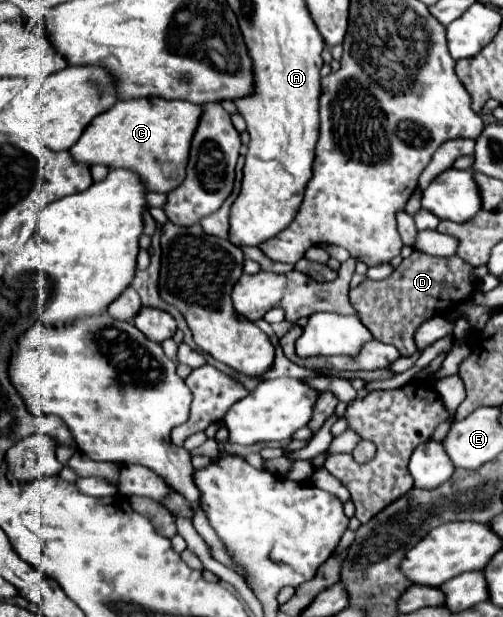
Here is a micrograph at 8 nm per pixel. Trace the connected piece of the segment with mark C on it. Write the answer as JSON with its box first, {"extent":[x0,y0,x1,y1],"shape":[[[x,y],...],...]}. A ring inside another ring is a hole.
{"extent":[71,97,203,193],"shape":[[[141,97],[141,99],[117,101],[109,111],[97,115],[89,123],[89,127],[83,131],[81,139],[71,147],[71,155],[77,161],[85,161],[89,165],[103,163],[107,167],[131,169],[131,171],[139,173],[139,177],[143,179],[143,183],[149,191],[169,193],[177,185],[181,185],[181,181],[185,179],[185,167],[187,167],[187,161],[189,161],[189,147],[191,147],[191,139],[193,139],[193,133],[199,125],[201,115],[203,115],[201,105],[181,101],[181,99],[167,101],[167,99],[161,99],[161,97]]]}

